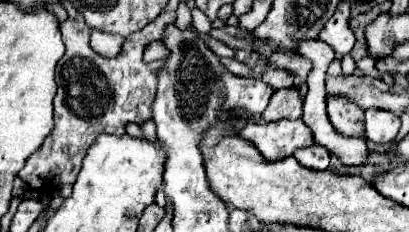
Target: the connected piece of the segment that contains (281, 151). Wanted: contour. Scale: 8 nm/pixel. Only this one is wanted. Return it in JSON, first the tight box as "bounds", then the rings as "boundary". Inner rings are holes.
{"bounds":[241,120,315,160],"boundary":[[[277,120],[277,122],[261,122],[247,124],[241,130],[241,136],[253,140],[257,150],[267,160],[281,160],[291,156],[297,148],[305,148],[315,144],[309,126],[303,120]]]}

